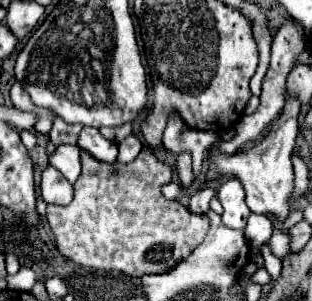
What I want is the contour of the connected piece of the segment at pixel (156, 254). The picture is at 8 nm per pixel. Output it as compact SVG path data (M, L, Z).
M144 148L138 158L130 164L106 164L94 160L90 154L82 152L82 174L74 182L74 200L68 206L46 206L46 220L56 236L56 246L60 254L70 258L80 266L118 270L128 276L162 274L172 270L182 258L186 258L206 236L208 218L190 214L180 202L166 200L160 186L172 180L172 166L156 160L150 148Z

